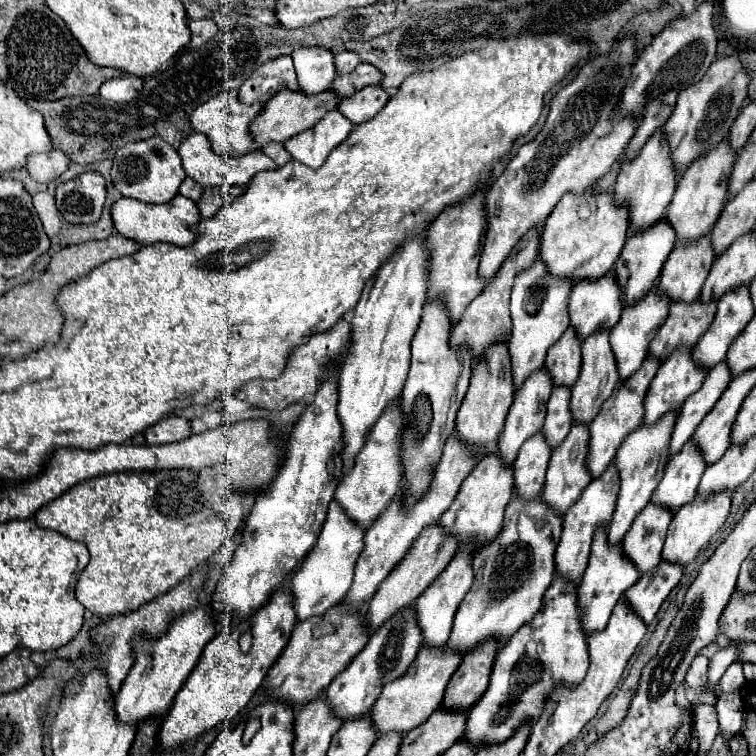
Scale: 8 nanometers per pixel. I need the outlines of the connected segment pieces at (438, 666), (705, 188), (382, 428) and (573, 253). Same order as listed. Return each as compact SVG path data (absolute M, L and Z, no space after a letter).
M440 646L438 650L422 650L418 652L416 660L408 666L408 670L398 676L394 682L386 684L380 698L372 706L372 720L380 734L398 730L400 734L406 734L414 726L420 726L440 704L442 704L442 690L446 690L446 682L450 680L450 674L458 670L462 662L462 654L450 648Z
M724 138L718 146L714 146L714 150L710 150L710 154L704 154L702 158L694 160L690 168L680 176L674 198L666 214L666 220L674 226L680 242L694 242L696 238L708 234L716 224L728 198L728 180L730 180L730 170L734 168L736 156L738 154L730 150L730 142L726 142Z
M402 404L390 406L390 410L386 410L386 414L382 414L382 418L378 418L378 422L370 428L358 458L354 458L350 474L346 474L336 488L334 498L364 530L386 510L390 498L400 490L402 462L398 462L398 430L402 430Z
M590 188L582 196L566 194L546 220L540 240L540 258L556 276L598 278L618 260L628 238L628 226L628 208L624 204L616 204L610 192L596 194Z

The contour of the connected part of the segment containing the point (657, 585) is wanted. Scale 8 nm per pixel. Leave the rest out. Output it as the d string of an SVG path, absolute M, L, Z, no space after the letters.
M660 562L654 574L646 574L646 578L638 578L638 582L630 586L630 590L626 590L626 598L630 606L646 624L654 620L660 604L666 600L670 590L682 578L682 572L684 570L680 566L666 566L666 562Z

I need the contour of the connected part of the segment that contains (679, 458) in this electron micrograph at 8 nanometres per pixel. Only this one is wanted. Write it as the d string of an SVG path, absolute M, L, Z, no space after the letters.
M686 442L686 446L682 446L682 450L668 460L664 478L654 490L652 500L676 512L690 502L690 498L694 498L704 470L706 460L702 450L694 442Z

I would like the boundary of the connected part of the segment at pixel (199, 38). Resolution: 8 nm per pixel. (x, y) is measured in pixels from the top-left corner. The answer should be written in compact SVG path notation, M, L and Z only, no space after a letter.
M190 20L188 22L190 32L192 32L192 42L188 46L188 50L198 50L202 44L206 44L216 32L218 32L218 24L214 20Z

